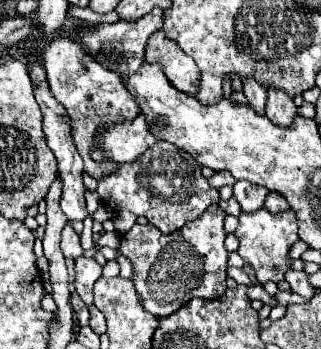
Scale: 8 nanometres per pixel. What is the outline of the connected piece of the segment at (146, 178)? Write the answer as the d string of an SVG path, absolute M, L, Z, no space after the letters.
M155 143L151 147L151 161L125 163L105 175L97 185L97 193L107 209L129 209L137 217L145 215L149 223L163 233L179 231L185 223L201 217L209 205L219 203L219 193L209 187L207 179L201 175L201 167L197 167L189 155L177 151L177 147L169 147L169 143Z

